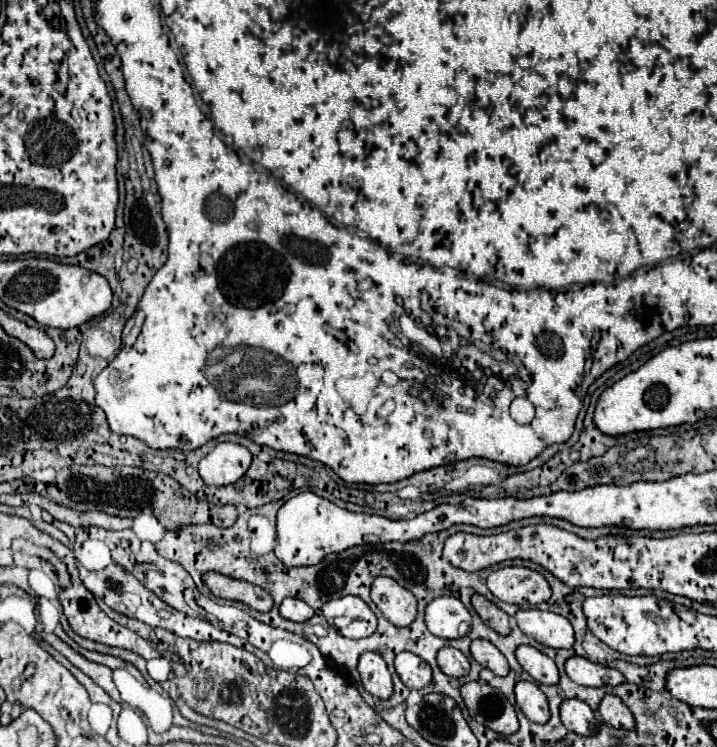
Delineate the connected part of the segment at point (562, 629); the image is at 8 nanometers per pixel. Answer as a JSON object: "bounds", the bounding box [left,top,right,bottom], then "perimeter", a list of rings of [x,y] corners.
{"bounds":[514,609,574,649],"perimeter":[[[522,609],[516,613],[514,619],[528,637],[534,637],[546,647],[570,649],[574,645],[572,625],[562,615],[538,609]]]}

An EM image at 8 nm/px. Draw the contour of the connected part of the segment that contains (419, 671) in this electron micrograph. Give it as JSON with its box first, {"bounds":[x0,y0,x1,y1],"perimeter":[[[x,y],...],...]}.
{"bounds":[394,651,432,689],"perimeter":[[[410,651],[398,653],[396,661],[394,661],[394,667],[396,667],[396,673],[400,675],[402,683],[408,689],[422,689],[432,681],[430,665]]]}

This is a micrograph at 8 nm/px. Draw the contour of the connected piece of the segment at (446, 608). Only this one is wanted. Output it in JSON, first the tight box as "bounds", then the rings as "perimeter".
{"bounds":[426,597,472,639],"perimeter":[[[438,597],[426,607],[426,625],[430,633],[442,639],[458,639],[462,623],[470,627],[470,621],[472,615],[456,597]]]}

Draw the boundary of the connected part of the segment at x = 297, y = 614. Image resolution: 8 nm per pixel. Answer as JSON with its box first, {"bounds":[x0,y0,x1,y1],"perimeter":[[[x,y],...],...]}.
{"bounds":[280,597,314,623],"perimeter":[[[288,597],[280,605],[280,615],[284,619],[288,619],[288,621],[300,621],[302,623],[302,621],[308,621],[314,615],[314,611],[304,601],[294,599],[294,597]]]}

